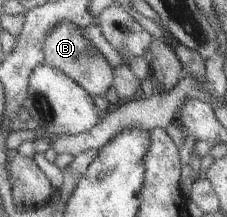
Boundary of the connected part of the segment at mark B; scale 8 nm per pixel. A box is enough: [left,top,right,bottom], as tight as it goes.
[41,22,113,97]

